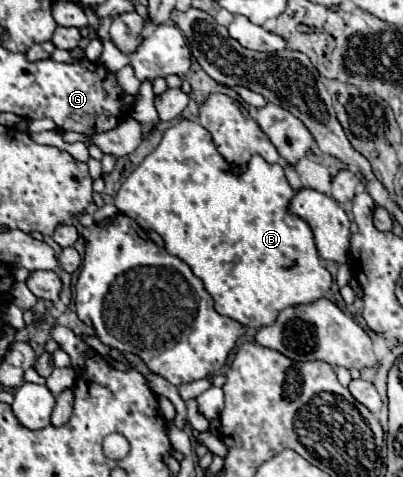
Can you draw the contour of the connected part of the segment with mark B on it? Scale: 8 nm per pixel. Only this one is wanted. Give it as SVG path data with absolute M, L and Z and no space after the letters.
M182 118L164 132L156 150L126 178L114 198L114 206L142 228L152 228L162 236L164 248L184 260L204 282L218 314L230 316L244 326L260 328L272 324L276 314L288 306L308 304L326 296L332 276L318 256L310 226L288 212L294 188L288 184L282 166L252 156L240 174L234 174L232 168L234 164L216 152L208 130Z

